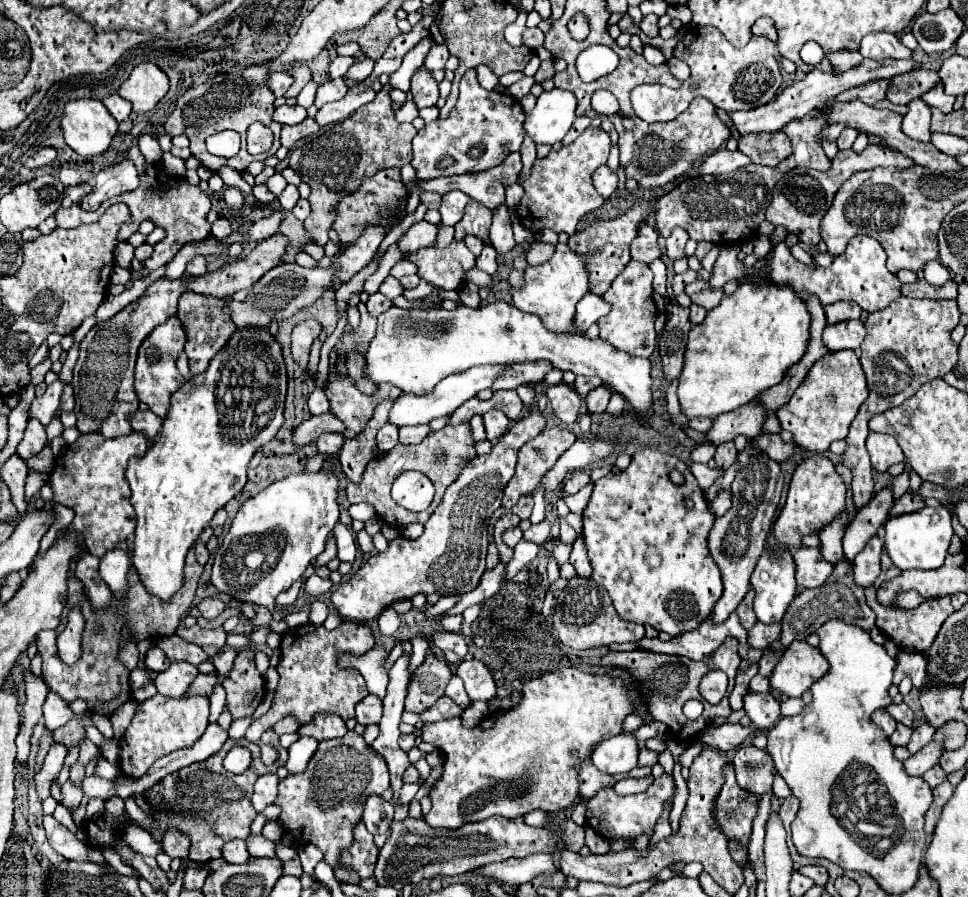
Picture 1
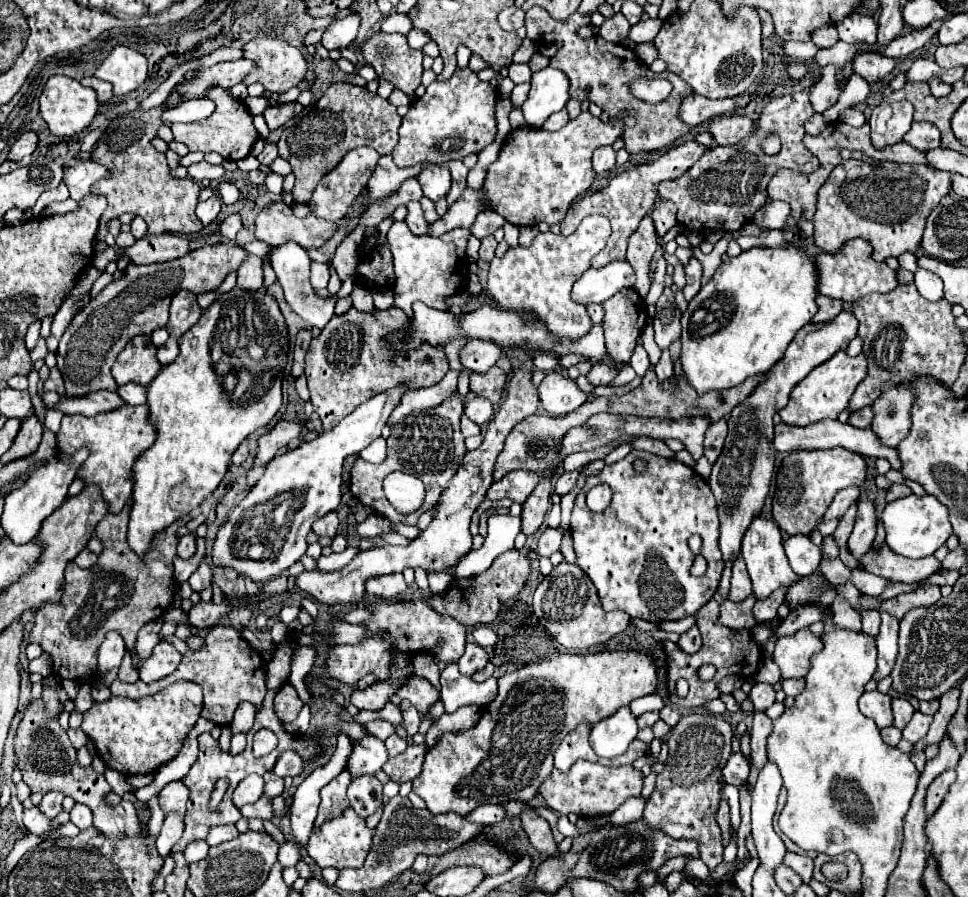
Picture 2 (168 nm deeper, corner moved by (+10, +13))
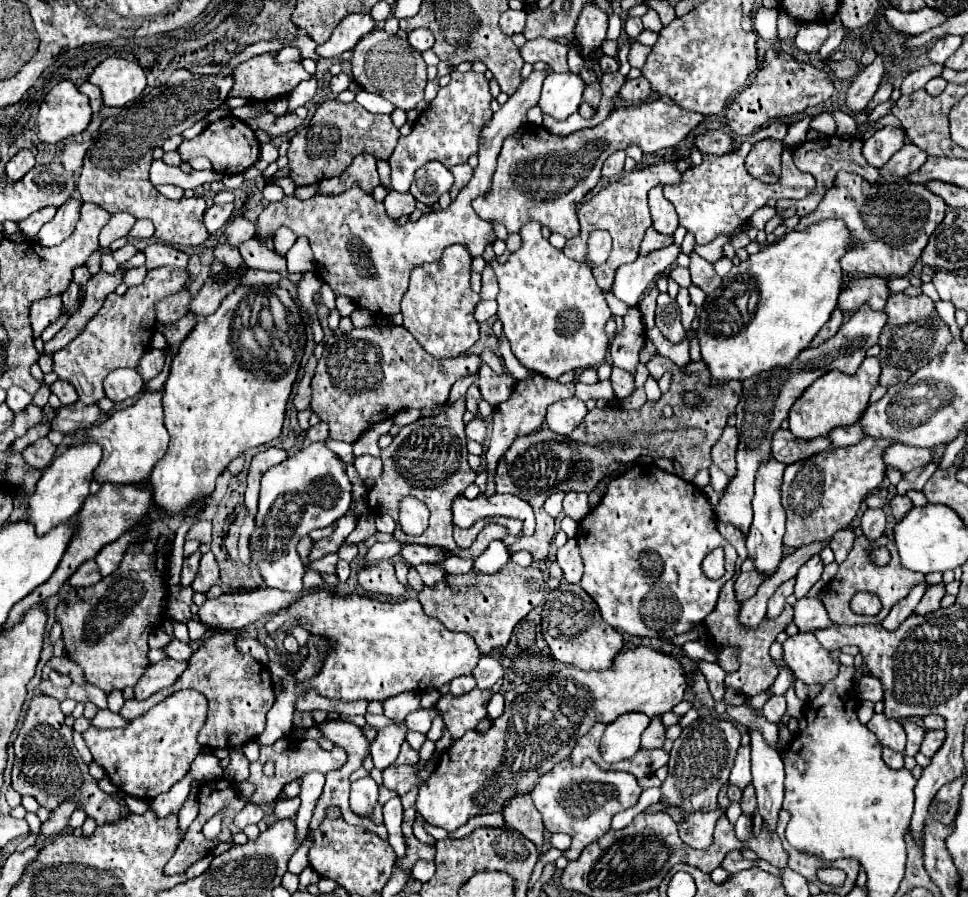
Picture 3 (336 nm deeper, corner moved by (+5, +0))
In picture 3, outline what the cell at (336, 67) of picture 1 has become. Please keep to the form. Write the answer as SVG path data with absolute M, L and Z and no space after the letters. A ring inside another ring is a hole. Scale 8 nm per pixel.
M369 14L345 16L343 22L339 22L335 32L331 34L331 38L323 46L319 46L317 52L323 58L339 58L343 52L353 50L357 46L357 42L363 36L367 36L373 28L375 28L375 22Z

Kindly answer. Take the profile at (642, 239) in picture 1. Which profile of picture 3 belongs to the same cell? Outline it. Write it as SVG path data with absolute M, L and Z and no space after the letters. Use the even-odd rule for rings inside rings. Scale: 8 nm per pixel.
M649 228L645 232L645 238L641 242L641 248L639 248L639 256L649 256L651 252L655 250L661 250L665 246L673 244L673 236L661 236L659 232L655 232L653 228Z

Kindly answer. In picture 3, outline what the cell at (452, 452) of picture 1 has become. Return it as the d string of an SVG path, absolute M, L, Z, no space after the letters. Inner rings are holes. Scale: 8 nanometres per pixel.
M457 400L455 404L449 404L449 408L443 414L435 414L429 418L419 418L413 424L407 424L399 430L399 434L393 438L393 442L381 452L383 462L383 474L381 478L369 488L367 492L367 508L371 514L389 514L397 522L397 504L401 496L415 496L423 500L429 510L429 528L423 532L423 536L407 536L401 532L401 528L395 528L395 540L403 544L427 544L427 546L439 546L449 548L461 558L479 558L489 542L503 540L509 536L505 526L491 523L483 528L483 532L477 536L471 548L461 550L457 548L453 540L453 514L451 504L455 496L461 496L469 484L475 482L475 472L467 464L467 438L465 438L465 400Z

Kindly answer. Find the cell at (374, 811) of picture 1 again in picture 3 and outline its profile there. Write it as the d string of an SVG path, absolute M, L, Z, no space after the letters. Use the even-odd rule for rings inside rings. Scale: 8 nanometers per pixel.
M371 776L351 782L351 810L357 816L369 818L377 804L379 804L379 786Z

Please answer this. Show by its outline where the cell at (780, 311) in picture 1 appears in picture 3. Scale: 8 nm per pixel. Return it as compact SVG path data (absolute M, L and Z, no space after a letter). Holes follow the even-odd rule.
M823 220L805 232L789 232L777 244L771 244L749 256L723 278L723 284L707 296L699 312L697 328L701 356L711 374L711 386L729 380L743 382L771 368L787 368L797 358L797 354L809 346L813 336L823 328L837 306L843 276L839 258L845 254L849 244L851 238L843 222Z

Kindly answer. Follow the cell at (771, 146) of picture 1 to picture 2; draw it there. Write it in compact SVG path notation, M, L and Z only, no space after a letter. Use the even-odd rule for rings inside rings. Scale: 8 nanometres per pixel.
M720 115L712 119L708 131L716 145L734 145L754 129L754 121L742 115Z

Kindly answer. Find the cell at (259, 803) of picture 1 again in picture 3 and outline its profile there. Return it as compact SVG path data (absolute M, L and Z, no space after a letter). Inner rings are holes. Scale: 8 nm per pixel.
M247 804L237 816L235 816L235 824L239 828L245 828L249 824L257 824L263 818L263 810L257 804Z

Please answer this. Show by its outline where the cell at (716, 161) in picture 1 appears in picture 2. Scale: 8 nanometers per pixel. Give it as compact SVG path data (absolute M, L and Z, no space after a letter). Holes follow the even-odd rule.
M688 139L688 141L682 143L682 145L668 149L668 151L666 151L664 155L660 155L658 159L648 161L648 163L642 163L642 165L638 165L638 167L632 167L632 169L628 169L628 171L616 175L604 189L594 191L592 195L584 195L584 197L580 197L580 199L574 201L574 205L570 207L570 211L568 211L566 219L564 219L564 223L560 225L562 233L564 233L564 235L572 233L572 231L580 225L580 221L582 221L586 215L600 213L600 215L608 217L610 223L612 223L612 235L610 235L606 247L600 251L600 267L608 265L608 263L614 261L614 259L624 259L624 257L626 257L626 247L628 247L628 237L638 229L640 219L652 209L660 181L682 177L684 171L688 171L688 167L694 165L696 159L700 159L700 155L702 155L704 151L706 151L704 145L696 143L694 139Z

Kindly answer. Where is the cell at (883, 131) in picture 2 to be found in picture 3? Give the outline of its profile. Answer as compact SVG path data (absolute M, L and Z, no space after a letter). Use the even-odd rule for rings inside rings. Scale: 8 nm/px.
M885 126L865 140L863 156L871 166L881 168L899 148L903 148L903 144L905 144L905 130L895 126Z

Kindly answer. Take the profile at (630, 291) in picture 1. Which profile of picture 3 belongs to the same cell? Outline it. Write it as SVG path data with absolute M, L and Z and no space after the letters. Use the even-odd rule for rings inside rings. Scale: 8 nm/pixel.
M631 306L623 316L623 330L619 330L611 342L609 356L613 366L635 374L639 364L639 352L645 346L645 326L641 322L641 312L637 306Z

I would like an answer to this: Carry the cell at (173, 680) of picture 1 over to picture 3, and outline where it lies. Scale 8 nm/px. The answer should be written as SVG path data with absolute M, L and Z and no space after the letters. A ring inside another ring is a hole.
M173 658L151 664L151 668L147 668L147 672L143 674L143 680L139 680L139 684L135 686L135 698L139 698L139 700L149 698L157 690L175 684L185 668L187 668L185 662L179 662Z

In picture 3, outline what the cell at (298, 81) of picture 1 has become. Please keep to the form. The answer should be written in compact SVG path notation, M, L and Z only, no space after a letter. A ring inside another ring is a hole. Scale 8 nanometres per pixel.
M275 52L259 54L233 70L235 88L231 96L241 96L249 100L269 102L279 96L287 96L303 80L311 80L311 74L299 62L279 64Z

